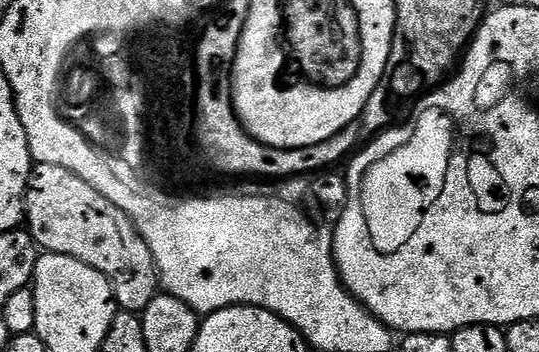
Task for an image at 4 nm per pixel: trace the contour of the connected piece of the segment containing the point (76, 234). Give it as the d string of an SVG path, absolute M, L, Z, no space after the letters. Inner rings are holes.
M35 164L30 173L30 184L26 187L26 211L24 224L39 249L55 252L76 258L104 274L114 287L114 298L119 309L135 314L142 313L160 292L158 267L152 258L152 250L148 250L148 242L138 233L138 228L104 194L92 190L84 178L64 170L64 166L48 166Z

